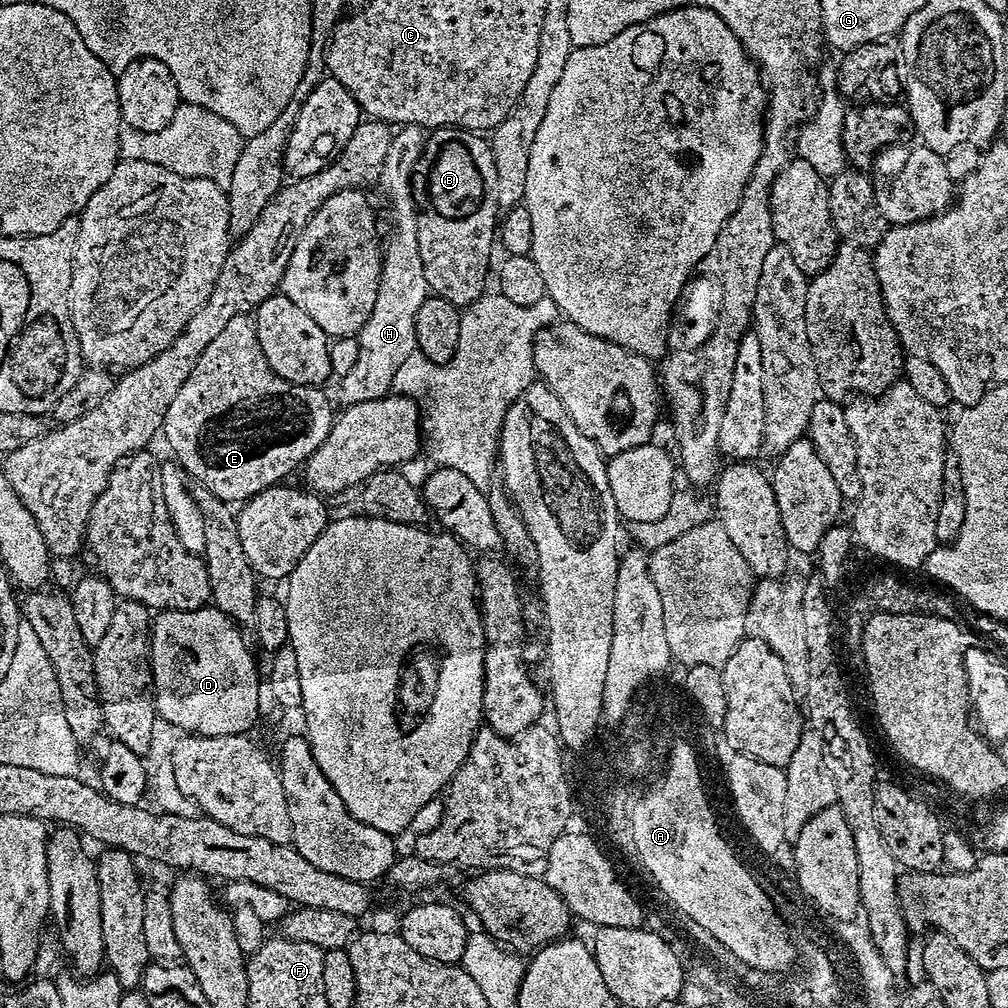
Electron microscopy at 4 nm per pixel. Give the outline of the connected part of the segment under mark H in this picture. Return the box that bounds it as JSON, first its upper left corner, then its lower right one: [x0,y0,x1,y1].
[339,124,430,405]

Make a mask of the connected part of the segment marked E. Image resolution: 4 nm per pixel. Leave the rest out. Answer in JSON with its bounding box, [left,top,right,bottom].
[162,314,334,502]

